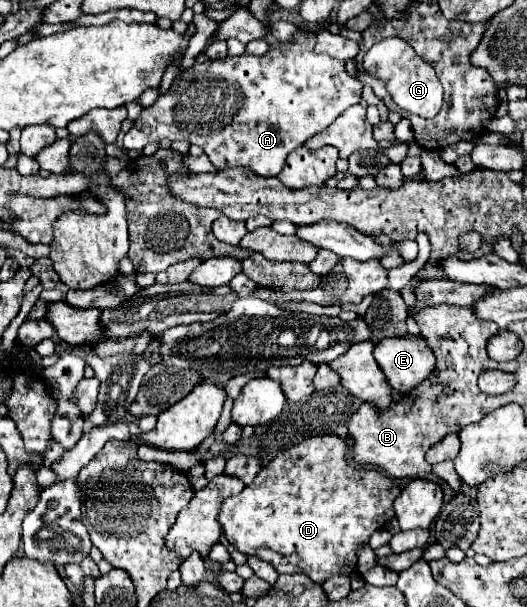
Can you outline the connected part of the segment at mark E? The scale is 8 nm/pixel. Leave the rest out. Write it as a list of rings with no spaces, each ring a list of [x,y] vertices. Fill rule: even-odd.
[[[422,334],[392,336],[376,344],[374,358],[382,368],[388,384],[406,394],[412,386],[420,384],[434,370],[434,352]]]

